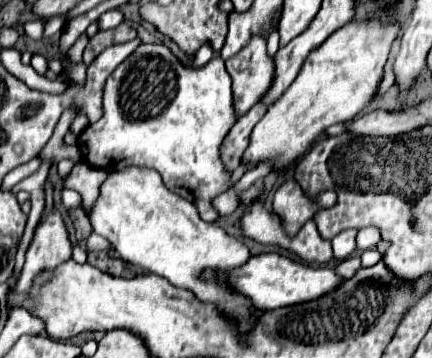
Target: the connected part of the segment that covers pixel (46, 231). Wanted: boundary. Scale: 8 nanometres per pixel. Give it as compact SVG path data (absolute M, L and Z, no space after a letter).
M52 207L52 211L40 219L34 231L34 237L26 251L22 275L18 279L18 291L20 293L28 291L38 271L54 269L66 259L70 259L70 255L72 255L72 245L70 245L62 215L56 207Z

